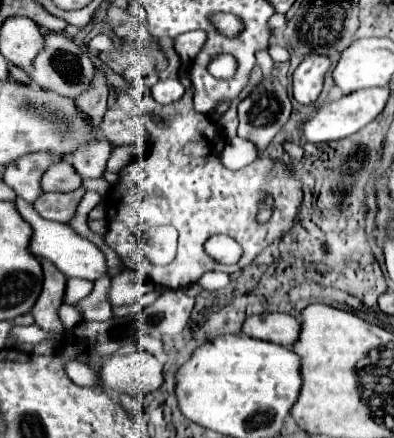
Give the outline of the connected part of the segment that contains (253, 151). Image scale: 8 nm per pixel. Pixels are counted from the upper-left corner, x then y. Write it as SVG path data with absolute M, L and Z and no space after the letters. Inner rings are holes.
M240 136L228 140L220 154L222 164L230 170L240 170L240 168L248 166L250 162L254 162L258 156L260 156L260 150L256 148L256 144L252 140L240 138Z

